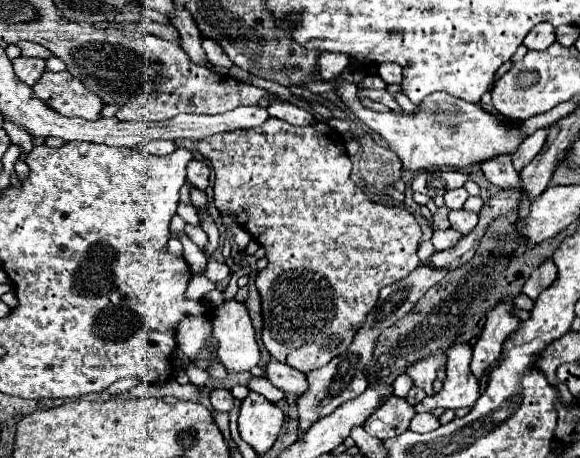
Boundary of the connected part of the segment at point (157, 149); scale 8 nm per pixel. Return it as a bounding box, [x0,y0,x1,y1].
[139,139,175,155]

